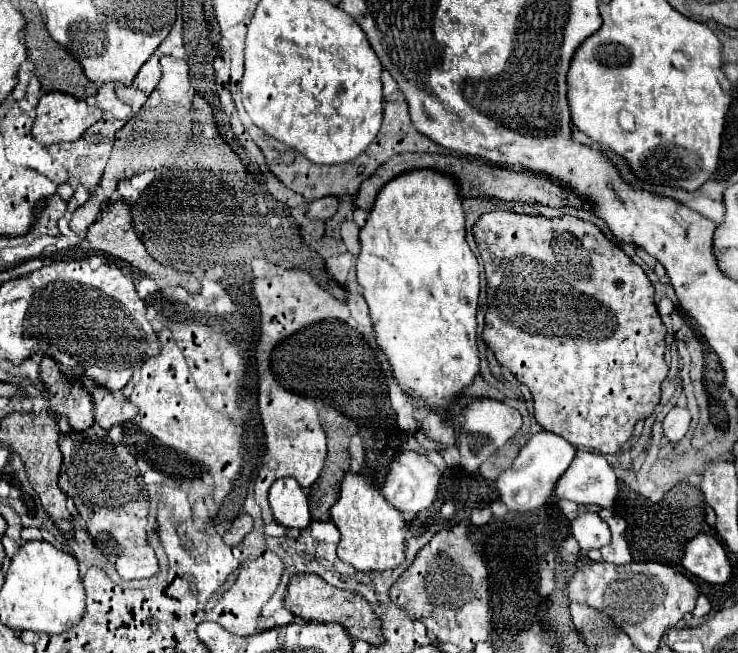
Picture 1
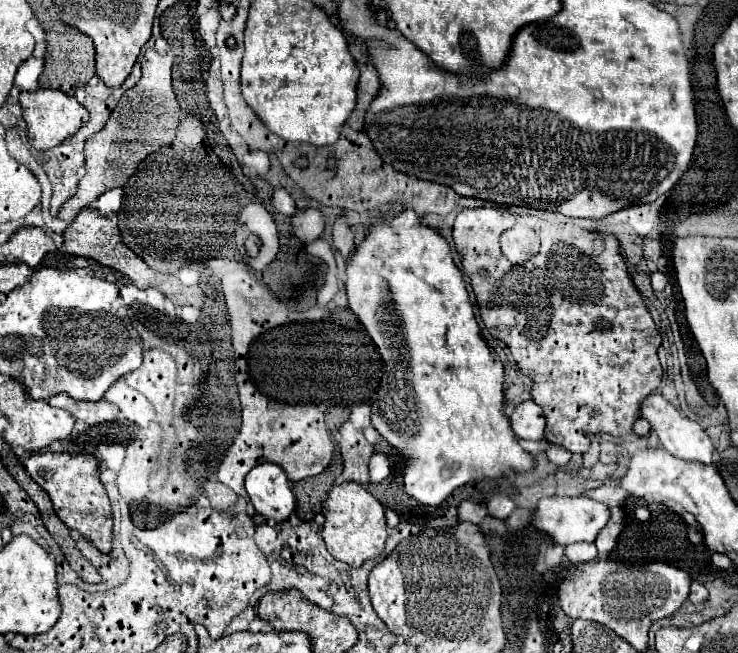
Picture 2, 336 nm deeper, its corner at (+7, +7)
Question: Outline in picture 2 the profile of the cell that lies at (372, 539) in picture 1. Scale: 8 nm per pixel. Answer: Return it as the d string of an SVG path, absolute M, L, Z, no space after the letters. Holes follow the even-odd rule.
M342 484L338 490L330 490L328 502L324 502L322 514L326 518L322 526L322 538L328 552L346 562L352 568L358 568L364 560L378 558L384 552L384 542L388 538L388 526L384 518L384 506L360 484Z

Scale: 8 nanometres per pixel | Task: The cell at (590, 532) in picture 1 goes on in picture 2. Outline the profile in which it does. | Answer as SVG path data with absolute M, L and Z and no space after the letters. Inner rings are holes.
M552 496L542 498L538 502L538 508L534 512L534 526L544 530L554 538L556 544L572 544L572 542L594 542L598 532L606 526L610 518L608 506L596 500L590 500L586 496L566 498L566 496Z

